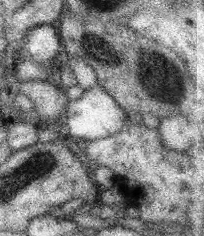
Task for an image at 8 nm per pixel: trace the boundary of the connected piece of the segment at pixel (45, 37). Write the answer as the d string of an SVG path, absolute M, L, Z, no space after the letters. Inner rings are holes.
M56 23L37 25L29 29L25 40L23 57L39 62L39 64L51 64L53 58L58 59L59 56L63 56L63 44Z

